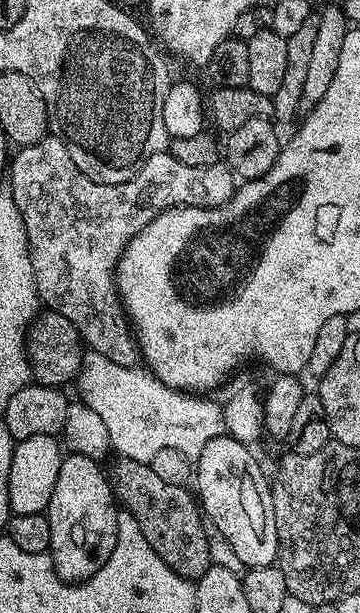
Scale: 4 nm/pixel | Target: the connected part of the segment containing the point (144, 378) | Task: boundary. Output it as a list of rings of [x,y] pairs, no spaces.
[[[94,350],[82,353],[75,389],[81,393],[80,401],[101,417],[108,445],[112,449],[114,446],[121,458],[149,463],[155,452],[175,448],[183,457],[196,460],[211,440],[226,433],[220,401],[212,402],[209,396],[190,396],[163,384],[148,369],[115,364],[115,360],[107,360],[107,356],[99,356]]]

